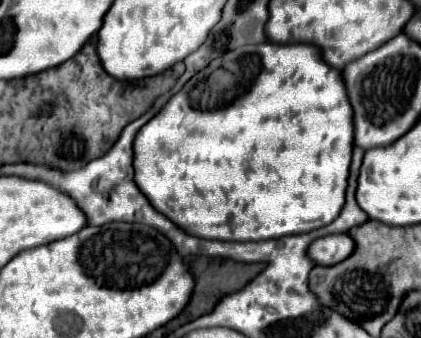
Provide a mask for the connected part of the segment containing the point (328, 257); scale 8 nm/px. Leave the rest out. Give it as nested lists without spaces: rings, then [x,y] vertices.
[[[334,233],[320,237],[310,245],[310,259],[314,259],[318,265],[336,265],[350,257],[354,249],[356,243],[348,233]]]

